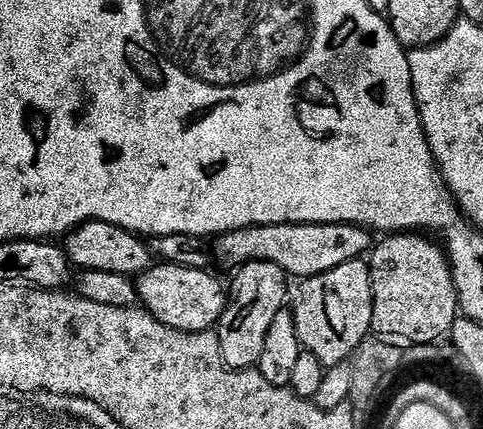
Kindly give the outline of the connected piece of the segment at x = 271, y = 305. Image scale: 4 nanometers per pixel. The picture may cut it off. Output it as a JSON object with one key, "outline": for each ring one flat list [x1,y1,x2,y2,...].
{"outline":[[254,261,252,263,245,263,243,267,237,268,233,272,234,280,228,283,228,298,226,300,226,308,221,317,219,317,216,324,216,330,218,332,218,340,220,341,220,353,222,354,222,362,230,368,231,371,244,371,247,369,257,368,260,361,260,352,264,350,264,341,268,338,268,328,272,326,272,321,276,317,276,313,280,313,284,310,288,303,288,295,286,299,286,282,288,282,288,276,284,269,280,269,280,265,275,263,269,263,268,261]]}

